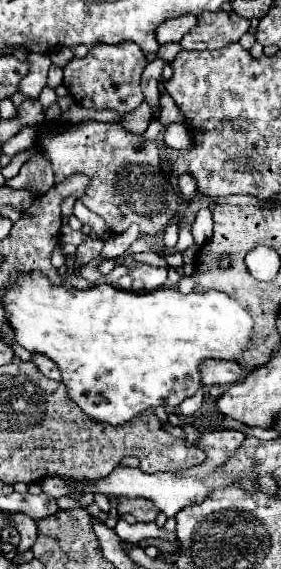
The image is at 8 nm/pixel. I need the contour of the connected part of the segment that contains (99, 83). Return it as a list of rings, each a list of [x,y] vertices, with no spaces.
[[[121,42],[115,46],[97,44],[91,46],[85,58],[71,60],[65,72],[65,88],[71,92],[77,104],[93,110],[115,110],[117,114],[125,114],[135,110],[143,102],[143,92],[139,86],[141,74],[147,66],[147,60],[133,42]]]

